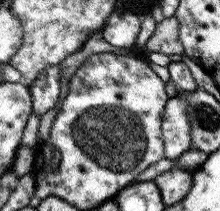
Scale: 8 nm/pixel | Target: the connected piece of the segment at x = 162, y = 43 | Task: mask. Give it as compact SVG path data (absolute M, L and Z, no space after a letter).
M176 16L164 17L156 23L155 32L146 42L146 52L163 52L163 54L184 54L184 46L179 38L179 23Z

